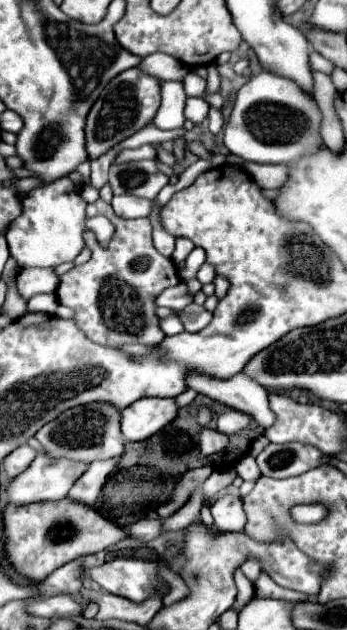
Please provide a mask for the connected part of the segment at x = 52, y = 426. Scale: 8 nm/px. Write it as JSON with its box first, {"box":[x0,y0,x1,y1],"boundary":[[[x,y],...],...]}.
{"box":[35,401,125,463],"boundary":[[[95,401],[63,411],[57,419],[41,427],[35,437],[51,457],[59,457],[59,459],[67,457],[73,461],[87,461],[87,463],[99,459],[111,459],[111,457],[119,457],[125,449],[119,417],[121,417],[121,409],[115,409],[115,405]]]}

